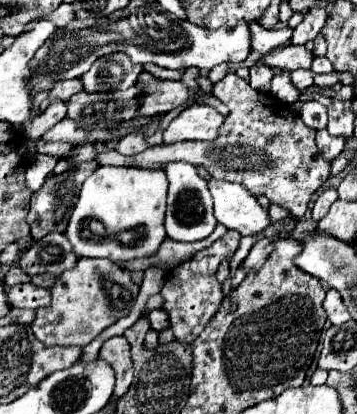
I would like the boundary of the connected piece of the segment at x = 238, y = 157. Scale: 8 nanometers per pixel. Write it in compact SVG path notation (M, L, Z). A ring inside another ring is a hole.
M229 73L225 79L215 83L213 95L229 107L229 115L225 117L223 127L219 129L219 137L215 141L181 141L173 145L163 143L157 147L149 147L131 157L133 165L141 169L165 169L165 165L173 161L203 165L211 177L245 185L251 195L265 195L271 203L287 209L295 219L301 219L307 211L307 201L329 177L329 163L319 155L319 149L315 145L315 129L307 127L301 117L291 109L291 105L275 99L271 93L255 91L245 79L237 77L235 73Z

